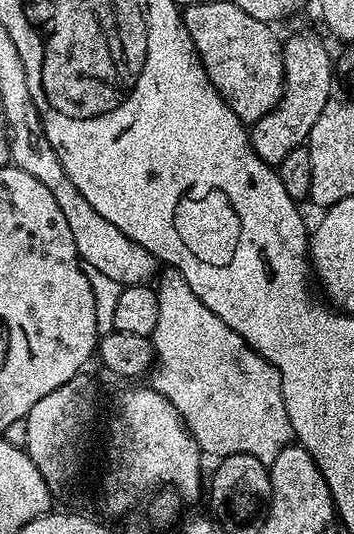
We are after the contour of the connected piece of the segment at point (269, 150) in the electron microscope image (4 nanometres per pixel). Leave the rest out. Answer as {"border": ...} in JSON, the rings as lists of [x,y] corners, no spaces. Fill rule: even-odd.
{"border":[[[291,35],[288,39],[282,40],[282,45],[283,92],[279,98],[279,104],[269,113],[265,113],[265,117],[261,117],[256,123],[250,124],[249,127],[251,144],[257,153],[257,157],[261,157],[261,161],[272,165],[278,165],[281,161],[285,161],[285,157],[289,157],[289,153],[293,153],[293,149],[306,144],[309,133],[317,122],[317,117],[321,117],[321,109],[325,109],[327,102],[333,98],[333,91],[331,91],[331,55],[327,52],[326,45],[315,35]]]}

